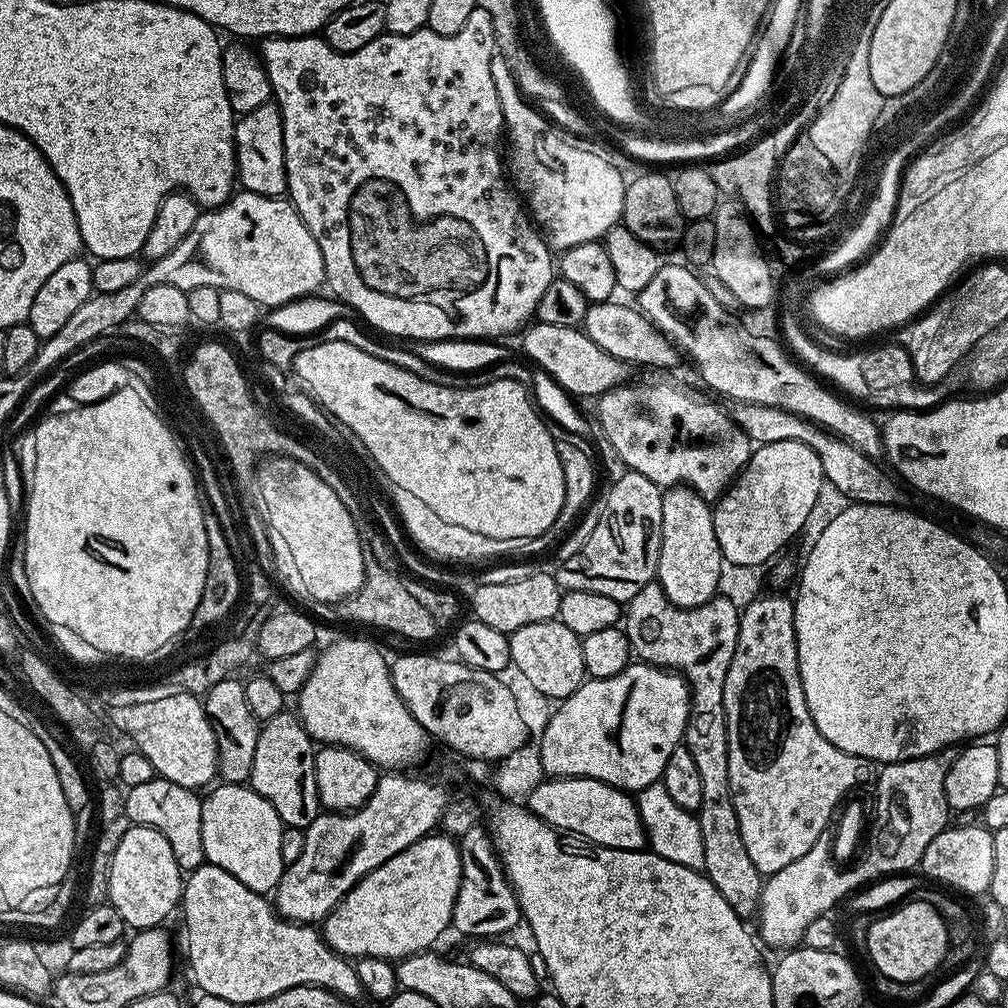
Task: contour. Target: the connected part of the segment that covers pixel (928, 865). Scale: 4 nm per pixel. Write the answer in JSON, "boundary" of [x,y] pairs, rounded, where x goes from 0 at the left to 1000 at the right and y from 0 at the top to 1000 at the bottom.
{"boundary":[[[956,817],[953,821],[941,819],[931,826],[923,839],[919,839],[919,847],[915,847],[912,864],[917,864],[923,872],[933,877],[941,877],[964,889],[971,885],[979,886],[986,871],[986,826],[984,822],[968,817]]]}

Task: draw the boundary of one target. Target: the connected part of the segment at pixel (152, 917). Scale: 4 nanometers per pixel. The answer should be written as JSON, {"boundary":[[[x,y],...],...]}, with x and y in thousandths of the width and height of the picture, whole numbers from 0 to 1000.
{"boundary":[[[131,817],[125,823],[109,855],[106,896],[121,907],[128,922],[158,921],[171,904],[178,902],[183,887],[184,870],[169,843],[169,835],[157,823]]]}

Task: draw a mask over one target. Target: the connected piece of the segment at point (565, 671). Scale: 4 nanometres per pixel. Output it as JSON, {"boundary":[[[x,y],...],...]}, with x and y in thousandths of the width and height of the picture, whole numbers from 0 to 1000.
{"boundary":[[[554,613],[542,617],[526,617],[526,621],[518,621],[514,625],[507,627],[504,632],[507,659],[514,661],[514,664],[518,665],[519,671],[527,676],[531,684],[536,685],[547,695],[561,694],[563,690],[569,688],[569,685],[573,685],[581,674],[579,658],[577,657],[576,634],[577,632],[569,629],[569,625],[563,624]]]}

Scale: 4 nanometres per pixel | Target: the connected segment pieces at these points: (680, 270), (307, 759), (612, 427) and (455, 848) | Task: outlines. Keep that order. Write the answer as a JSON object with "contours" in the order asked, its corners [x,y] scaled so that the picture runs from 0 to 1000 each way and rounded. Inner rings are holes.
{"contours":[[[[660,261],[653,272],[641,280],[633,292],[633,307],[680,354],[683,352],[687,356],[695,375],[708,388],[722,393],[723,398],[772,403],[784,411],[792,411],[805,421],[811,421],[843,438],[860,452],[869,454],[876,449],[872,420],[868,421],[859,410],[849,406],[852,404],[848,400],[818,383],[805,368],[795,364],[771,338],[770,342],[765,337],[765,332],[752,334],[741,330],[735,318],[708,298],[697,284],[695,275],[686,265],[675,262]]],[[[283,704],[261,715],[256,728],[256,740],[252,744],[248,781],[260,788],[260,792],[264,792],[272,804],[276,804],[276,812],[285,820],[307,821],[318,809],[313,779],[314,745],[314,739],[293,705]]],[[[651,371],[648,377],[635,377],[632,381],[628,379],[616,379],[611,384],[604,386],[598,393],[594,394],[590,398],[591,401],[591,413],[595,416],[595,425],[599,428],[599,433],[603,436],[605,443],[611,447],[611,452],[620,461],[620,465],[637,470],[641,474],[645,474],[645,478],[649,478],[657,486],[670,484],[672,482],[678,482],[680,484],[688,484],[697,496],[703,498],[709,498],[726,483],[731,472],[741,462],[742,455],[746,453],[748,447],[748,441],[743,433],[736,428],[728,418],[726,418],[725,412],[721,408],[718,409],[709,401],[706,397],[701,397],[694,389],[689,389],[687,385],[678,385],[671,377],[666,377],[663,371]]],[[[426,827],[403,839],[391,851],[363,867],[335,895],[335,899],[319,915],[322,935],[342,950],[379,950],[396,954],[416,944],[424,944],[440,924],[445,924],[450,907],[450,895],[458,875],[458,851],[455,836],[443,827]]]]}

